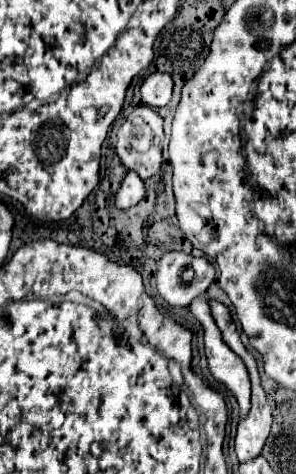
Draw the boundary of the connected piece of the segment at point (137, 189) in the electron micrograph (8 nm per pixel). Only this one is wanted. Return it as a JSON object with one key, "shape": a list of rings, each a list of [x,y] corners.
{"shape":[[[129,171],[115,195],[115,205],[119,209],[129,209],[129,207],[137,205],[143,197],[145,197],[145,185],[143,185],[141,177],[137,173]]]}

